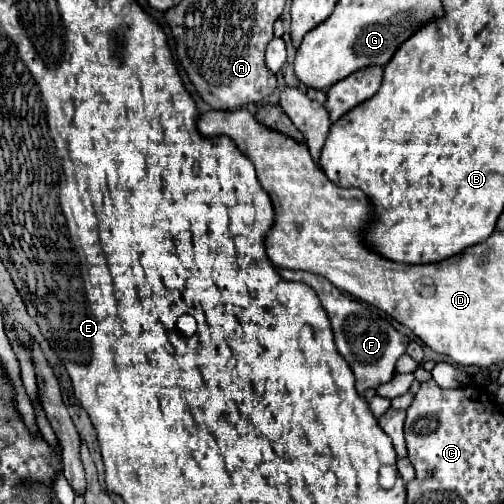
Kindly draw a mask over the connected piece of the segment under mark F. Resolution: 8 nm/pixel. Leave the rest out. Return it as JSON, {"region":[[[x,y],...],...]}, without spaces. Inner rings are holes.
{"region":[[[277,268],[277,272],[285,280],[305,282],[307,286],[311,286],[317,292],[317,296],[331,320],[337,350],[347,360],[349,368],[355,374],[355,384],[357,384],[359,394],[363,394],[367,388],[379,388],[381,384],[389,382],[395,376],[395,362],[399,360],[401,354],[405,354],[409,338],[405,334],[401,334],[399,330],[395,330],[393,324],[379,310],[367,306],[361,300],[355,300],[353,296],[349,296],[345,292],[339,292],[323,276],[317,276],[311,272],[301,272],[301,270],[285,270],[285,268]]]}

